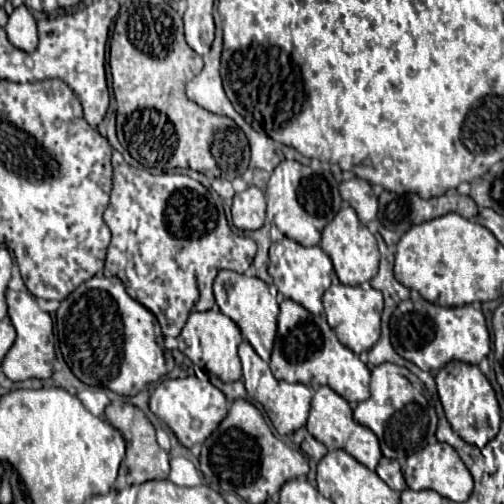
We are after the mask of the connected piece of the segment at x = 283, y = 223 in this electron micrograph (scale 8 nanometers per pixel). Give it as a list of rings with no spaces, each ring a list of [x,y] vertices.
[[[283,160],[273,170],[267,184],[267,220],[301,246],[315,246],[321,240],[323,228],[343,206],[337,186],[337,180],[325,168],[303,166],[295,160]]]

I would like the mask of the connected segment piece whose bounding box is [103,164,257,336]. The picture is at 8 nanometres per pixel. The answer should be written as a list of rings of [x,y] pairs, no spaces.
[[[119,164],[119,166],[115,166],[113,168],[113,192],[111,192],[111,202],[109,202],[109,206],[107,206],[107,210],[105,210],[105,214],[103,214],[103,218],[105,218],[105,224],[111,228],[111,234],[113,234],[113,238],[111,238],[111,244],[109,244],[109,248],[107,248],[107,260],[105,260],[105,270],[103,270],[103,274],[105,276],[115,276],[115,278],[119,278],[123,284],[125,284],[125,288],[127,288],[127,292],[129,292],[129,296],[131,298],[135,298],[137,302],[141,302],[145,308],[149,308],[153,314],[155,314],[155,318],[159,320],[159,324],[161,324],[161,330],[163,330],[163,334],[165,336],[179,336],[179,332],[181,332],[181,328],[185,326],[185,322],[187,322],[187,318],[189,318],[189,312],[191,310],[193,312],[197,311],[207,311],[207,310],[195,310],[195,302],[199,300],[199,284],[201,282],[211,282],[211,308],[214,307],[215,303],[215,298],[213,295],[213,282],[214,279],[218,273],[219,270],[233,270],[233,272],[245,272],[249,266],[251,266],[251,262],[253,262],[253,256],[255,256],[255,250],[257,250],[257,246],[255,246],[255,242],[251,240],[251,238],[245,238],[245,236],[237,236],[237,234],[233,234],[231,232],[231,228],[229,228],[229,224],[227,224],[227,218],[225,218],[225,214],[223,214],[223,200],[215,194],[215,192],[209,192],[203,184],[199,184],[197,180],[193,180],[193,178],[189,178],[189,176],[185,176],[185,174],[177,174],[175,172],[167,172],[167,171],[161,171],[157,170],[156,168],[146,168],[146,167],[134,167],[134,166],[129,166],[129,164]]]

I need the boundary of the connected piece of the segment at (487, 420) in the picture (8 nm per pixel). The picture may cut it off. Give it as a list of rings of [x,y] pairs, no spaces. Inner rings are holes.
[[[455,360],[455,362],[449,362],[445,368],[441,368],[435,380],[437,380],[437,392],[441,398],[445,416],[451,428],[467,444],[483,448],[489,440],[497,436],[499,422],[501,422],[501,410],[499,410],[493,386],[485,378],[485,374],[479,370],[479,366]]]

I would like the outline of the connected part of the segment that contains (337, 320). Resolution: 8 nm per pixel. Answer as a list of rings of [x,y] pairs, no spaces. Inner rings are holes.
[[[333,284],[323,294],[323,306],[329,326],[335,330],[339,342],[353,350],[355,354],[371,350],[381,334],[381,310],[383,310],[383,294],[375,288],[363,290],[361,286],[345,286],[345,284]]]

